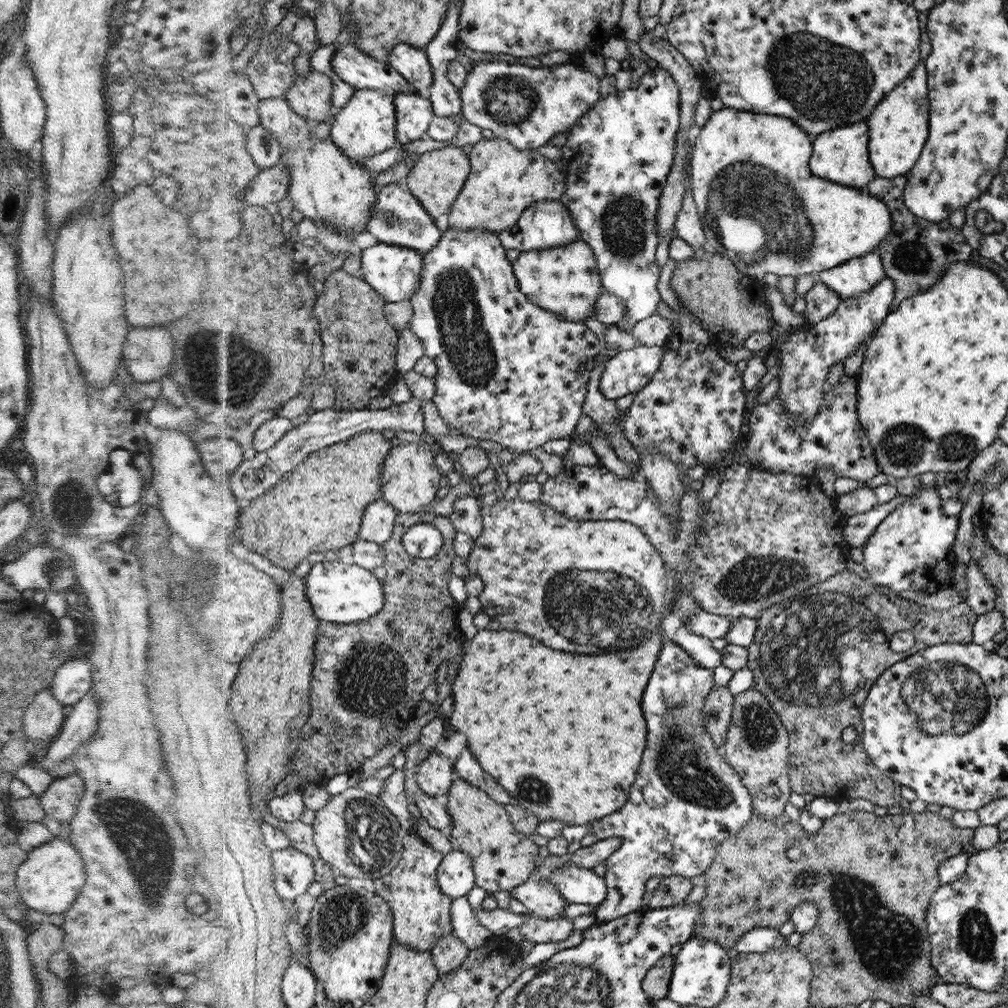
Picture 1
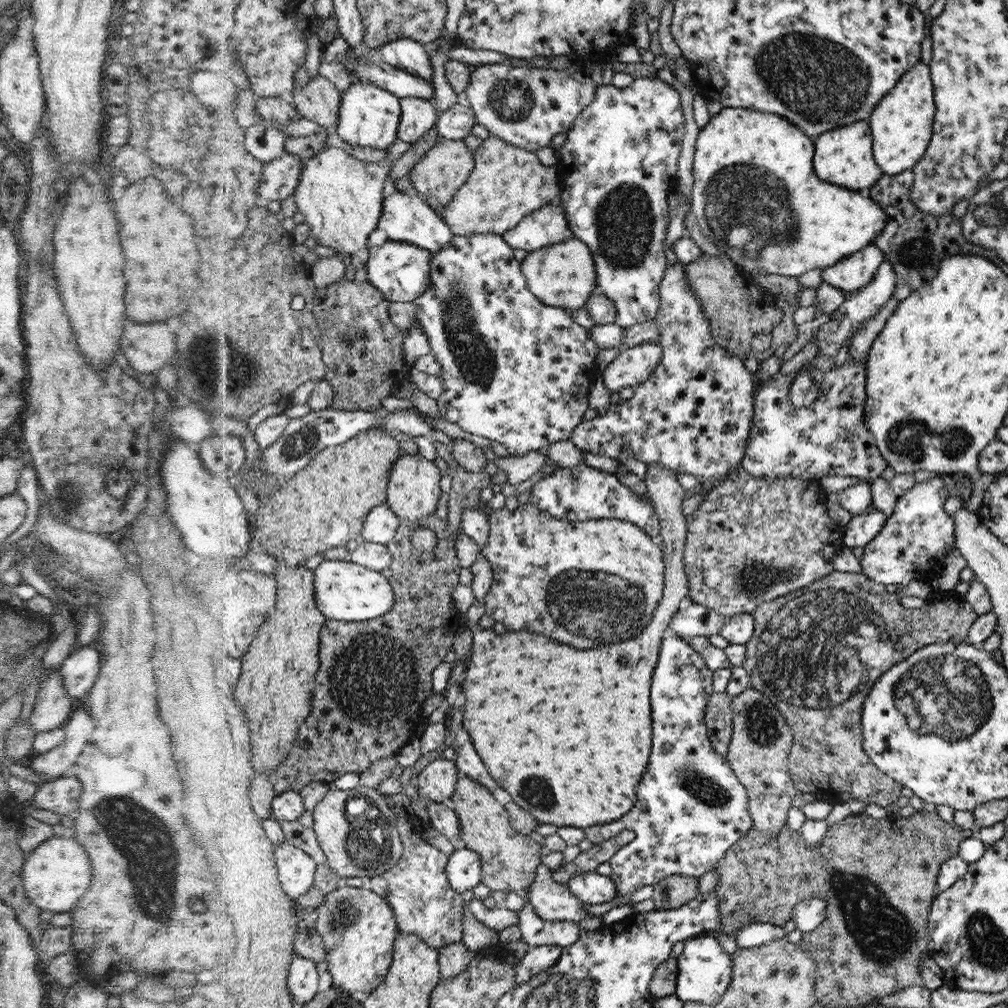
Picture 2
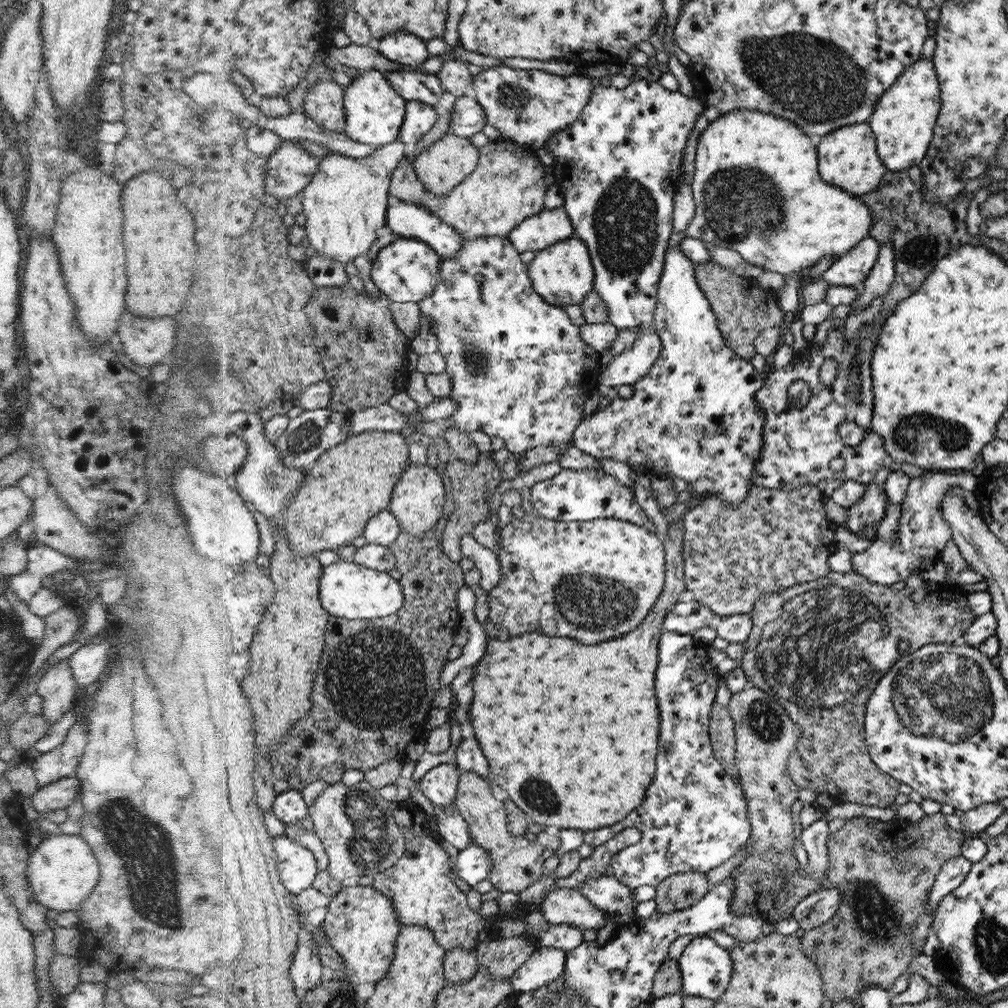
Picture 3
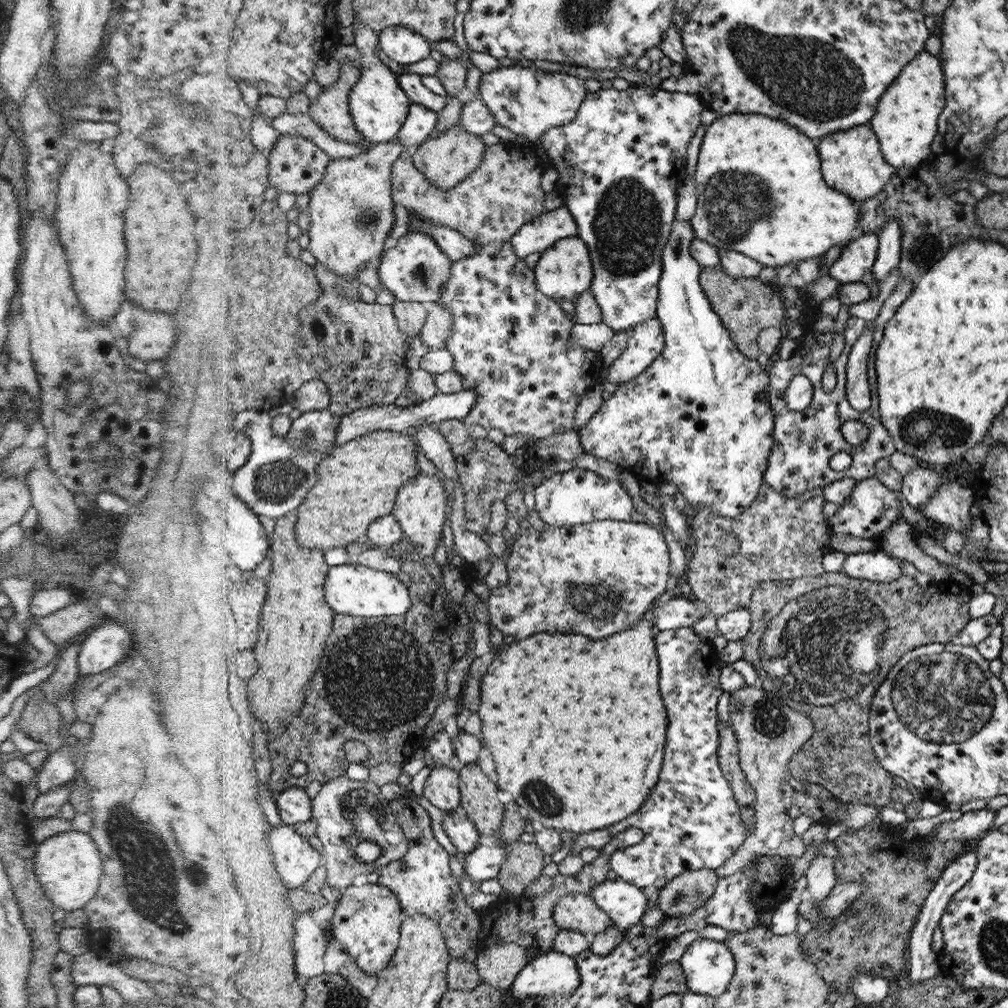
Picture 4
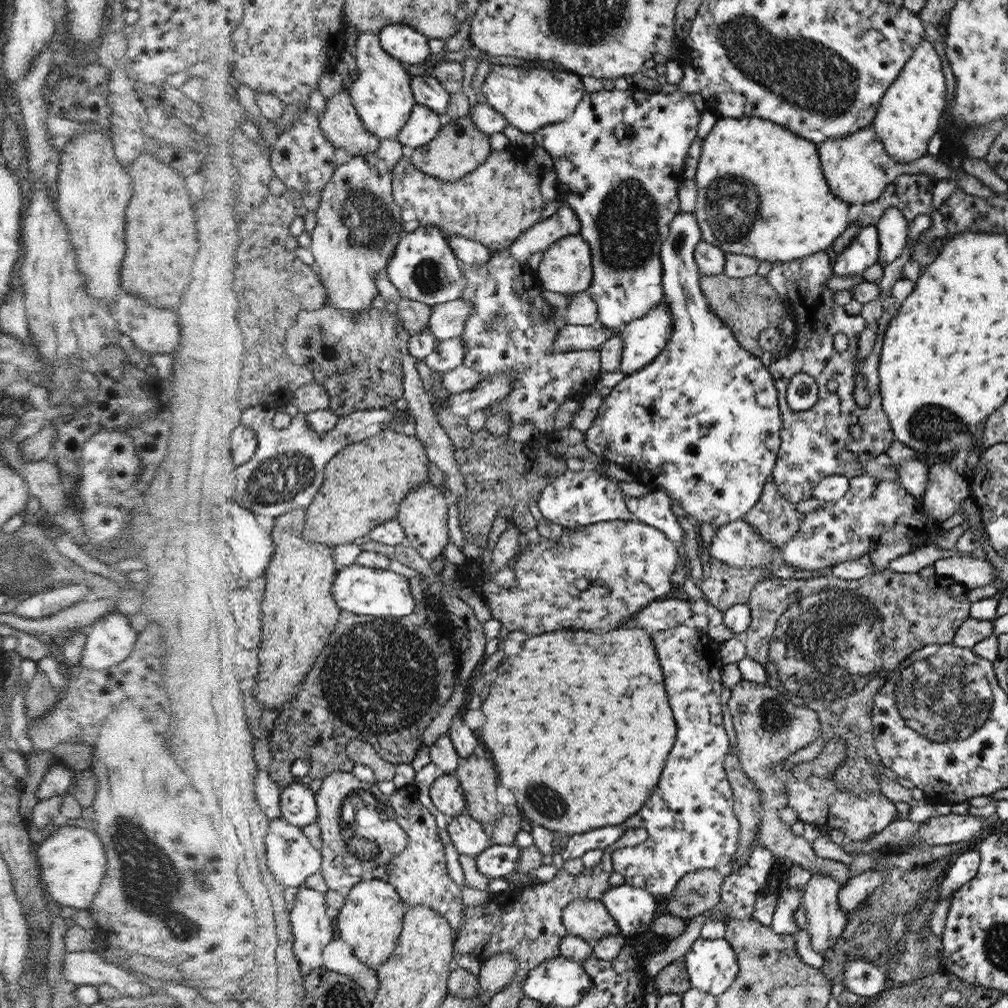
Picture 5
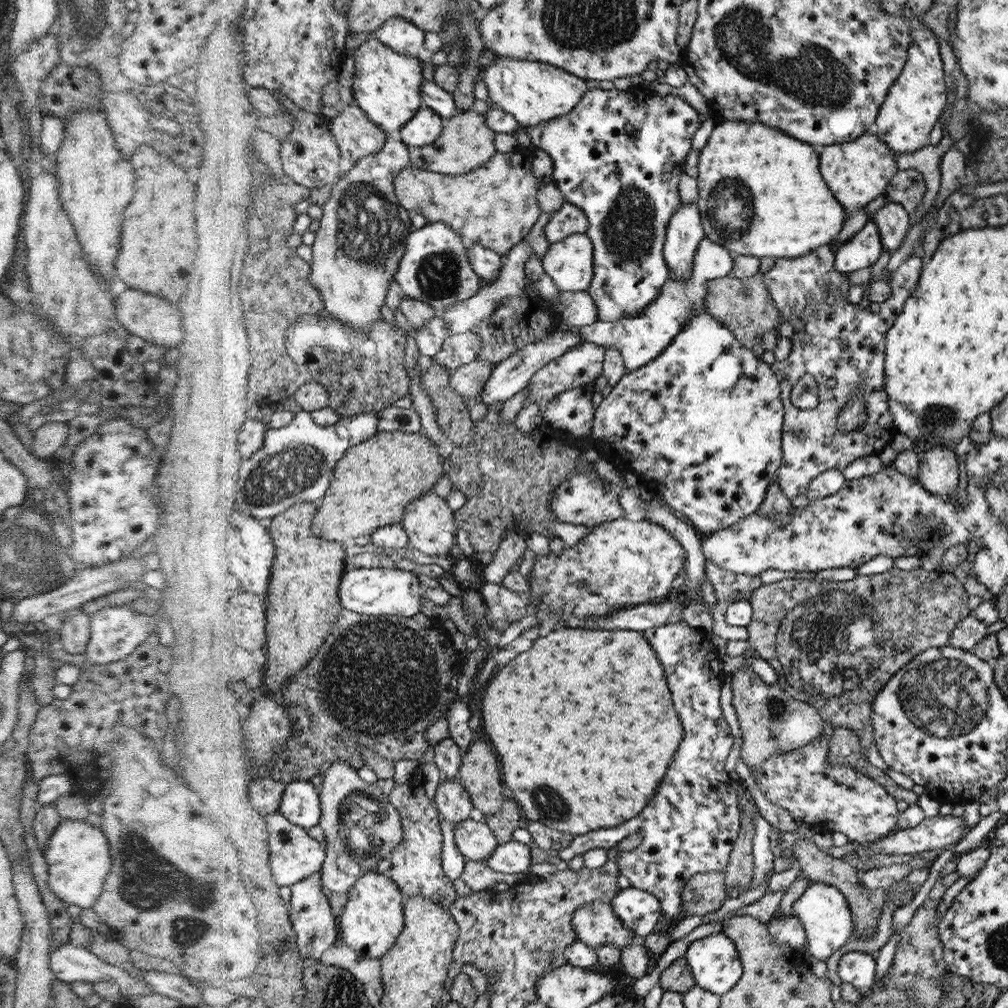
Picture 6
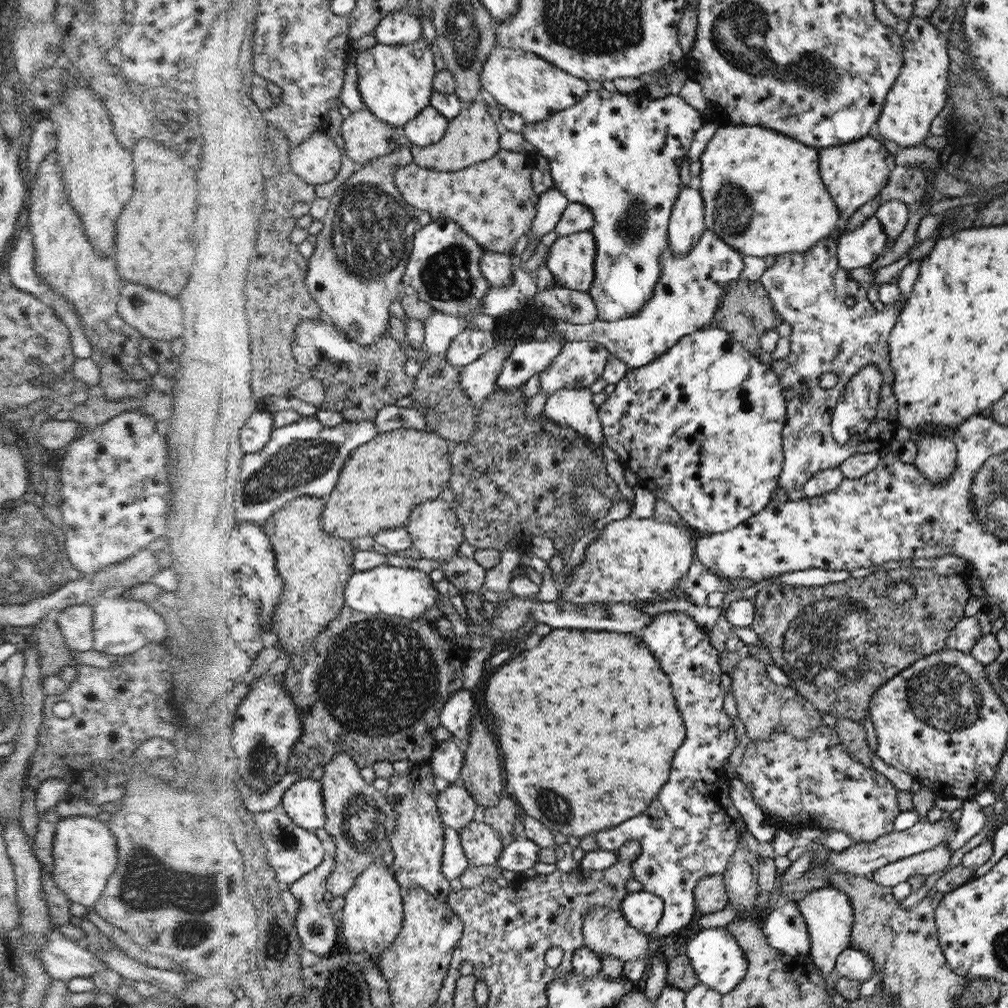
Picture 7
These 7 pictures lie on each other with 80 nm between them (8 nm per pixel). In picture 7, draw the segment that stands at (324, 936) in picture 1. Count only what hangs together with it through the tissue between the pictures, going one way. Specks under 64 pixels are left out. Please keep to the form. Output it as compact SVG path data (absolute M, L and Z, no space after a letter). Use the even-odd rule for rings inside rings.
M379 859L360 876L356 886L346 895L346 905L340 914L343 925L342 935L347 939L348 945L354 953L368 953L378 959L401 936L407 921L405 914L405 889L398 882L395 872L390 872L390 868L382 859Z

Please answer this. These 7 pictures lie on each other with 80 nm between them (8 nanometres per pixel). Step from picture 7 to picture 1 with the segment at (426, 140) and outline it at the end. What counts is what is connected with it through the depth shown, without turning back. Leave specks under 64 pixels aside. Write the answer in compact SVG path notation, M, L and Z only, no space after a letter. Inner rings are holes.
M416 93L395 94L397 106L397 137L400 144L422 140L437 117L430 95Z

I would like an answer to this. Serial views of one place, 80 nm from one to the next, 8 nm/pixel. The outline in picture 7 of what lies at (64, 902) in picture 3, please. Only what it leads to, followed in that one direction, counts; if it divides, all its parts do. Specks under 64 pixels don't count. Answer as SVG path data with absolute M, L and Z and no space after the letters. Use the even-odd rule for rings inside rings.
M86 816L61 818L53 842L53 879L71 902L94 908L117 865L117 846L108 823Z

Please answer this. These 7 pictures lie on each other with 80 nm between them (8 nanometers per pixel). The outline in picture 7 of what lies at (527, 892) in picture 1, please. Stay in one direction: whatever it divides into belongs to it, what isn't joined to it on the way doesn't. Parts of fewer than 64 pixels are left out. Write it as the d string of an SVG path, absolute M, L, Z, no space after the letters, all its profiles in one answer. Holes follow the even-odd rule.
M594 907L585 914L585 946L598 956L614 956L622 962L648 959L649 935L629 925L619 910Z

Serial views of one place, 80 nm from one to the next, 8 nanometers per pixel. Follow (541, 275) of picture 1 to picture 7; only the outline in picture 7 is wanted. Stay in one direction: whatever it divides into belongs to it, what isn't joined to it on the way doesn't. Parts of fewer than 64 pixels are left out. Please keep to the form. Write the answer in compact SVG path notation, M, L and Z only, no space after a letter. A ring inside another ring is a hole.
M589 231L558 237L549 248L546 265L557 284L586 292L596 280L597 240Z

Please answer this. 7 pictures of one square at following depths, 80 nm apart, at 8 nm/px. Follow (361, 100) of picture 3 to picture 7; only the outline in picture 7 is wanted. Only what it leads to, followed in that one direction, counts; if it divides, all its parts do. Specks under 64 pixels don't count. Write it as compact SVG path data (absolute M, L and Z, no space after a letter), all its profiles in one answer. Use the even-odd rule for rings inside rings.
M426 39L419 40L414 44L389 45L378 42L375 47L360 51L356 62L359 75L359 90L361 96L370 109L380 120L394 126L405 126L420 116L420 113L432 104L435 91L436 44L430 45Z

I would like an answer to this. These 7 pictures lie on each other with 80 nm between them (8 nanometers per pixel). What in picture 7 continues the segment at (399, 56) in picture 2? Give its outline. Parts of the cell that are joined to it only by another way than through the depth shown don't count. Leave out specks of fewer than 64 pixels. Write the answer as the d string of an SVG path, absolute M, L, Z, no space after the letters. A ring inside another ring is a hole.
M406 10L389 14L374 32L378 42L389 45L414 44L423 39L422 34L422 18Z

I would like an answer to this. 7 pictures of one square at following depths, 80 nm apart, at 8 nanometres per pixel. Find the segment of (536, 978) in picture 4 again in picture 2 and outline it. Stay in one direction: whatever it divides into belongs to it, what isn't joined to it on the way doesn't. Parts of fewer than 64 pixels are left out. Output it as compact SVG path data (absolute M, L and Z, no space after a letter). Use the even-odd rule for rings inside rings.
M558 945L533 947L515 966L517 984L528 982L534 974L554 966L560 960L563 948Z

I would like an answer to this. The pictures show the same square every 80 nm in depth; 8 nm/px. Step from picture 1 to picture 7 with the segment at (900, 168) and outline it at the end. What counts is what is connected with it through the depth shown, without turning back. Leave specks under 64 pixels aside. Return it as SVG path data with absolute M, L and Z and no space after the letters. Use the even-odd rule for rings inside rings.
M912 16L908 28L902 38L906 38L906 70L898 79L898 86L886 97L885 108L881 110L882 118L878 118L880 136L896 142L899 148L908 148L920 144L928 132L932 120L940 114L948 100L948 40L940 30L928 19Z

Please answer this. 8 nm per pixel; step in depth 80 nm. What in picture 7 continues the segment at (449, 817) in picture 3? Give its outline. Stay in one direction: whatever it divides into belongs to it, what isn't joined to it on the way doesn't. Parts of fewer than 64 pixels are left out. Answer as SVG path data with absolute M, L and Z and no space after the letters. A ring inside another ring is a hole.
M470 822L460 831L470 865L496 865L504 850L502 840L493 827L483 822Z

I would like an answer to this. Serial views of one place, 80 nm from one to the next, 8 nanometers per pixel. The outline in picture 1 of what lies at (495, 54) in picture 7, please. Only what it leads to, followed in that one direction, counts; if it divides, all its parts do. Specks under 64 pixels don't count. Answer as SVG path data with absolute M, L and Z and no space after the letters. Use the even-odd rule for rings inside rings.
M493 59L474 62L466 86L460 91L466 121L482 129L492 130L494 138L507 140L518 150L528 150L544 146L555 134L572 129L581 116L597 104L600 99L599 90L600 78L589 69L570 61L540 68Z

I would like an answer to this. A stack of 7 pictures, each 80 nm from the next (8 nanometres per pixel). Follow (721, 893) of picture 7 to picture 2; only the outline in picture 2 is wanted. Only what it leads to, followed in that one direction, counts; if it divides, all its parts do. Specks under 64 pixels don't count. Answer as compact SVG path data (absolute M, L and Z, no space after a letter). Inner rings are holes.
M674 874L663 878L653 887L651 899L654 901L654 910L672 910L690 902L700 893L698 892L699 879L694 876Z

